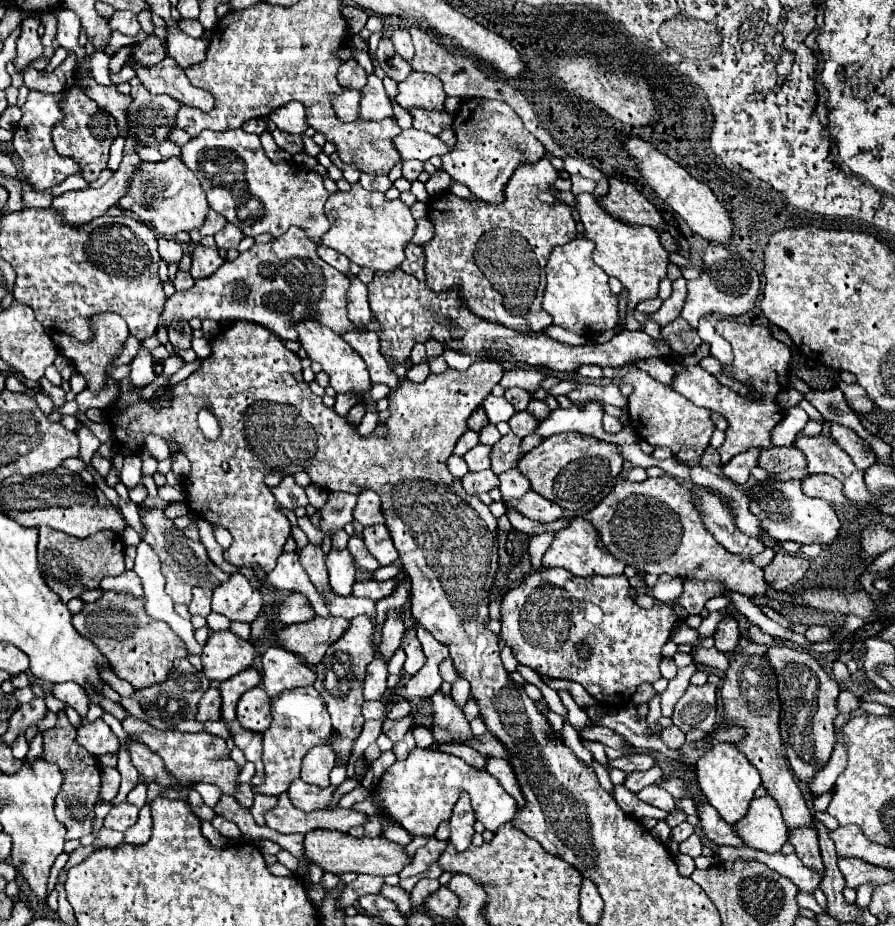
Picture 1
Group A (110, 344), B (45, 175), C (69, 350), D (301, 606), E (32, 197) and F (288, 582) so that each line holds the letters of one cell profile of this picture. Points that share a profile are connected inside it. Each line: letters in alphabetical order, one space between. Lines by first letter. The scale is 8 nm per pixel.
A C
B
D
E
F

